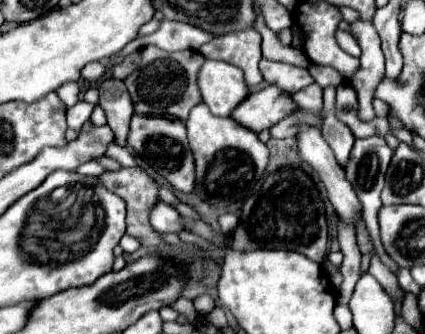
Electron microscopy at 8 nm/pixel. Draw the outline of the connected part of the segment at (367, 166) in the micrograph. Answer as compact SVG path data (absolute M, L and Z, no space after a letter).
M383 137L355 139L355 145L353 145L351 155L349 155L349 161L347 161L347 165L345 165L345 175L347 175L349 183L353 183L353 189L355 189L357 197L359 197L361 211L363 211L363 219L365 219L365 223L367 223L367 229L369 229L371 237L373 237L377 254L390 271L397 273L397 264L387 255L381 243L377 217L377 209L381 207L381 189L383 189L383 181L385 181L385 171L387 171L387 165L389 165L389 161L391 161L391 155L393 155L393 151L387 147L387 143L385 143Z

